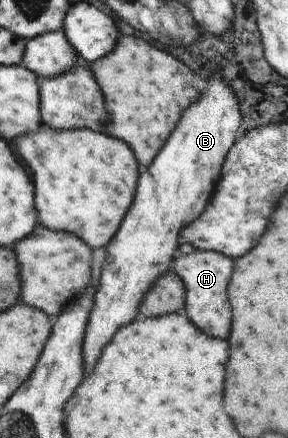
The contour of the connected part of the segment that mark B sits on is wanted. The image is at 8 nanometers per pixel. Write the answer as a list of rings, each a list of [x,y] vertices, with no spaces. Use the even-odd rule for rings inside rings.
[[[218,77],[210,83],[203,83],[202,97],[198,97],[190,108],[184,109],[174,131],[170,133],[166,143],[151,165],[148,165],[138,181],[137,198],[129,209],[130,215],[122,221],[122,233],[118,233],[118,241],[113,241],[105,249],[105,255],[99,266],[99,278],[96,282],[97,293],[95,304],[89,319],[88,331],[85,335],[85,375],[90,375],[97,366],[98,359],[107,344],[116,336],[124,325],[133,324],[138,313],[138,305],[145,300],[152,286],[168,272],[172,257],[178,249],[178,237],[186,225],[191,225],[206,208],[214,192],[216,183],[222,174],[222,163],[226,153],[234,144],[236,131],[244,120],[237,94],[226,87]]]

